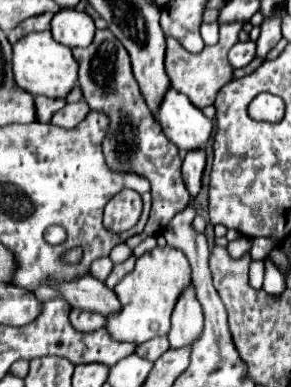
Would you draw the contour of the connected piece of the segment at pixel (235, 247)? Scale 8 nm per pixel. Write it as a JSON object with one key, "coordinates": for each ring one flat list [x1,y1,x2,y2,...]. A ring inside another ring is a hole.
{"coordinates":[[239,236,237,240,233,240,233,242,227,244,227,252,233,258,239,258,239,256,243,256,249,250,251,250,251,238,245,238,245,236]]}

